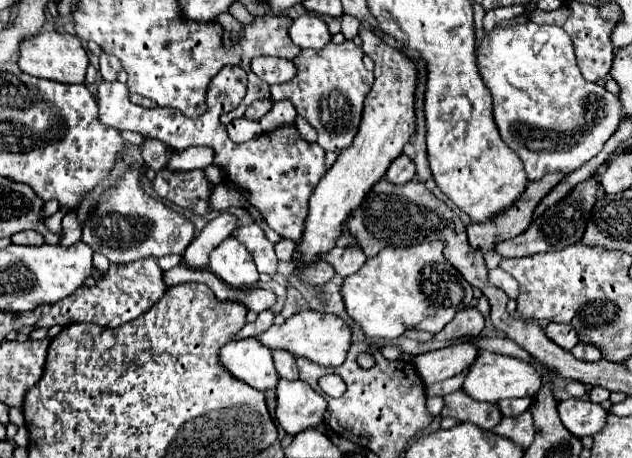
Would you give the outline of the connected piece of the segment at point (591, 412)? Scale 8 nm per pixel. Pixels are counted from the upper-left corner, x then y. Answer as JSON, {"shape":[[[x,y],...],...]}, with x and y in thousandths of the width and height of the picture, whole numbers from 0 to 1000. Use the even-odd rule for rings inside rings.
{"shape":[[[910,867],[883,878],[883,904],[891,928],[916,959],[926,950],[945,950],[957,932],[964,906],[951,884]]]}

